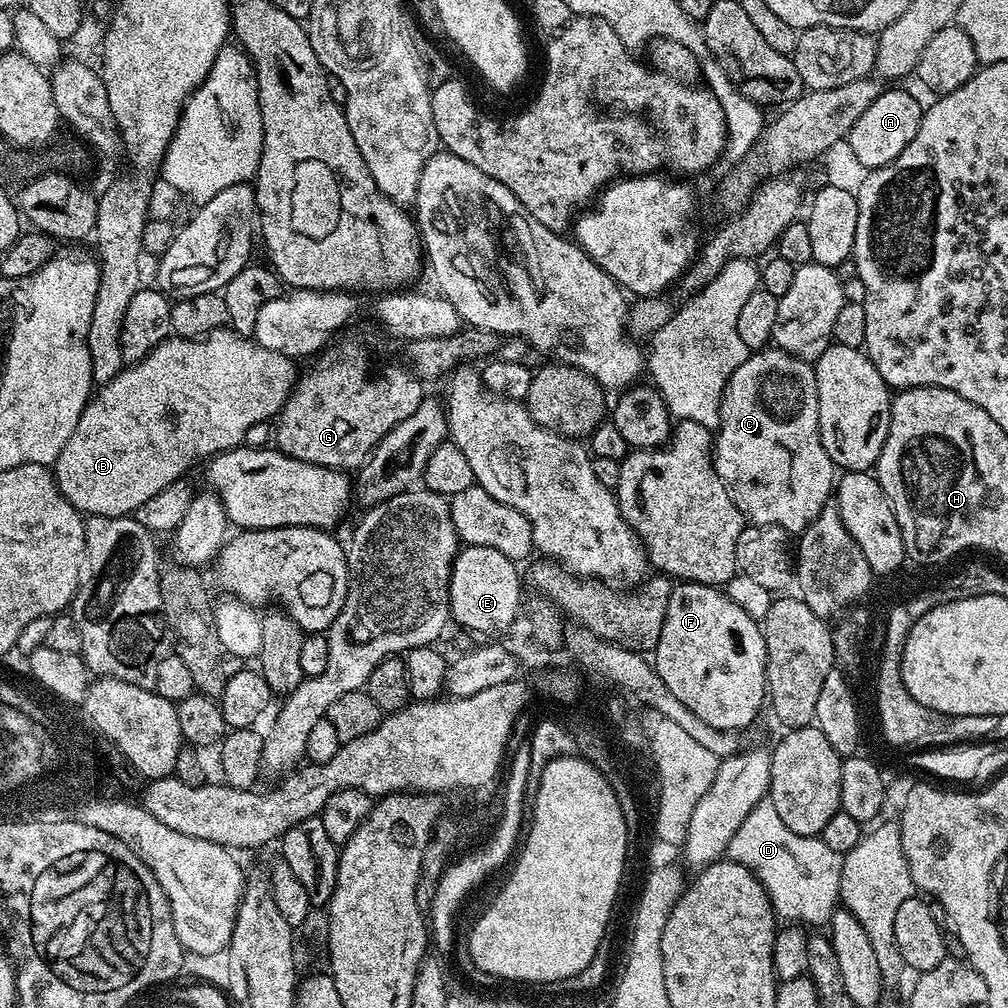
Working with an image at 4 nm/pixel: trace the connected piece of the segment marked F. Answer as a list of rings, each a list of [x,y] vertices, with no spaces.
[[[680,582],[673,587],[654,649],[655,656],[654,667],[662,682],[666,682],[666,690],[670,690],[682,706],[694,710],[702,722],[710,722],[710,726],[718,726],[718,730],[745,730],[755,722],[760,707],[763,704],[765,707],[768,679],[764,673],[766,642],[763,627],[719,587],[691,582]]]

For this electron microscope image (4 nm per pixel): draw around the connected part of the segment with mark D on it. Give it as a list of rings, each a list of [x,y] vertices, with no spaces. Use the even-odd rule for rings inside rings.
[[[767,798],[760,800],[754,806],[754,810],[750,810],[750,814],[746,814],[746,822],[742,822],[742,826],[738,826],[738,830],[730,838],[726,856],[735,864],[749,868],[759,878],[760,885],[772,899],[773,912],[781,921],[803,922],[805,925],[827,925],[831,921],[832,915],[836,913],[840,904],[843,855],[830,850],[830,846],[826,846],[826,842],[822,842],[819,836],[794,834],[794,830],[789,830],[786,822],[782,822],[782,817],[778,814],[778,810],[774,810],[771,800]]]

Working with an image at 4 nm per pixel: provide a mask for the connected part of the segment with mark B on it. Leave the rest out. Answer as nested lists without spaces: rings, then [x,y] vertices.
[[[228,326],[215,328],[208,335],[200,337],[199,340],[179,338],[165,340],[137,364],[124,367],[110,383],[103,385],[89,399],[87,406],[82,410],[82,418],[78,418],[78,426],[74,426],[74,434],[70,434],[70,442],[66,442],[66,446],[62,446],[62,454],[58,454],[56,459],[54,475],[58,490],[85,517],[132,516],[138,510],[138,506],[142,506],[142,502],[154,498],[154,494],[158,494],[158,490],[166,490],[166,486],[170,486],[174,481],[185,479],[189,475],[187,472],[199,460],[207,462],[219,452],[231,452],[232,449],[241,447],[246,438],[246,430],[249,430],[250,426],[279,417],[281,410],[284,409],[284,403],[288,401],[288,395],[296,386],[298,379],[296,366],[298,364],[295,359],[287,357],[286,354],[278,354],[277,351],[266,350],[265,346],[256,344],[254,339],[240,336]]]

